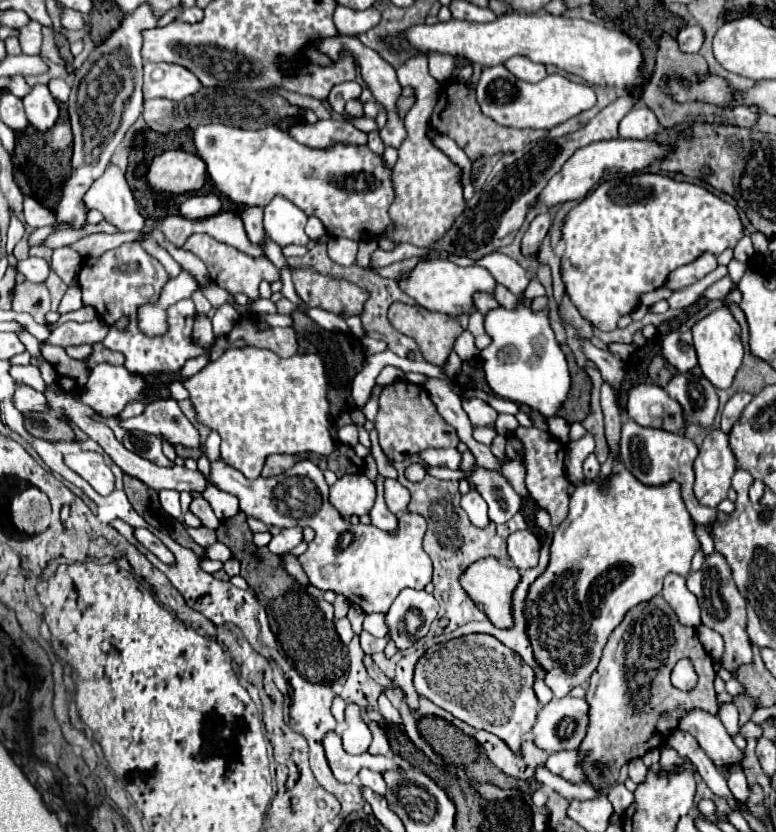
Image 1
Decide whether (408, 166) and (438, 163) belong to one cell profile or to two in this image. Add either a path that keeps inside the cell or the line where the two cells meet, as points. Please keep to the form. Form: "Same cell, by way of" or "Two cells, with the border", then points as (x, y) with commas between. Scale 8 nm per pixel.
Same cell, by way of (422, 158)

